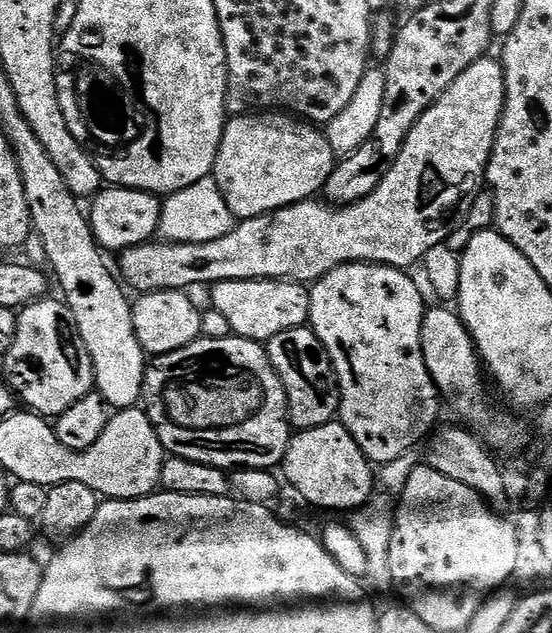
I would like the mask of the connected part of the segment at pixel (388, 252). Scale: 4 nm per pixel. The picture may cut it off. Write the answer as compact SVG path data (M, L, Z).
M485 55L483 57L477 57L475 59L469 60L467 64L464 66L464 70L458 74L458 76L453 77L451 81L449 81L448 85L445 87L443 93L440 94L439 97L436 98L435 101L432 102L432 105L425 111L424 114L418 119L418 123L414 123L414 127L408 132L408 137L404 141L404 146L400 148L400 154L398 155L398 159L393 163L390 167L390 171L386 171L386 175L382 179L382 183L378 183L378 187L375 191L371 193L369 197L366 199L362 199L361 201L355 201L352 205L334 205L329 203L324 199L309 199L307 201L299 201L298 203L294 203L290 207L282 207L278 211L274 211L273 213L267 213L266 215L258 215L254 219L246 219L245 221L240 221L239 223L233 224L233 227L230 232L226 235L222 235L222 239L214 239L210 243L178 243L177 245L169 245L167 243L149 243L146 245L135 245L134 247L130 247L129 249L123 250L119 254L120 257L120 269L118 265L118 273L121 278L126 282L127 288L129 290L137 289L135 292L137 294L143 295L146 293L157 293L158 291L162 291L163 289L179 289L181 291L191 290L191 285L205 285L205 287L211 287L218 284L219 281L298 281L301 283L314 283L318 278L326 276L330 271L334 271L337 269L339 265L349 265L350 263L354 263L355 261L371 261L373 265L393 265L396 269L402 269L405 271L411 270L411 265L415 263L423 262L424 256L426 256L427 252L430 251L432 247L437 247L438 244L442 244L447 242L448 236L454 232L457 225L460 224L461 220L467 215L467 213L471 209L471 205L474 203L475 199L482 192L482 186L486 181L486 174L488 171L488 160L490 159L490 155L492 154L492 148L494 147L494 143L496 142L496 132L498 131L498 127L500 126L500 120L502 119L502 115L504 114L504 100L506 99L506 83L504 82L504 67L503 64L499 60L496 61L491 55Z

